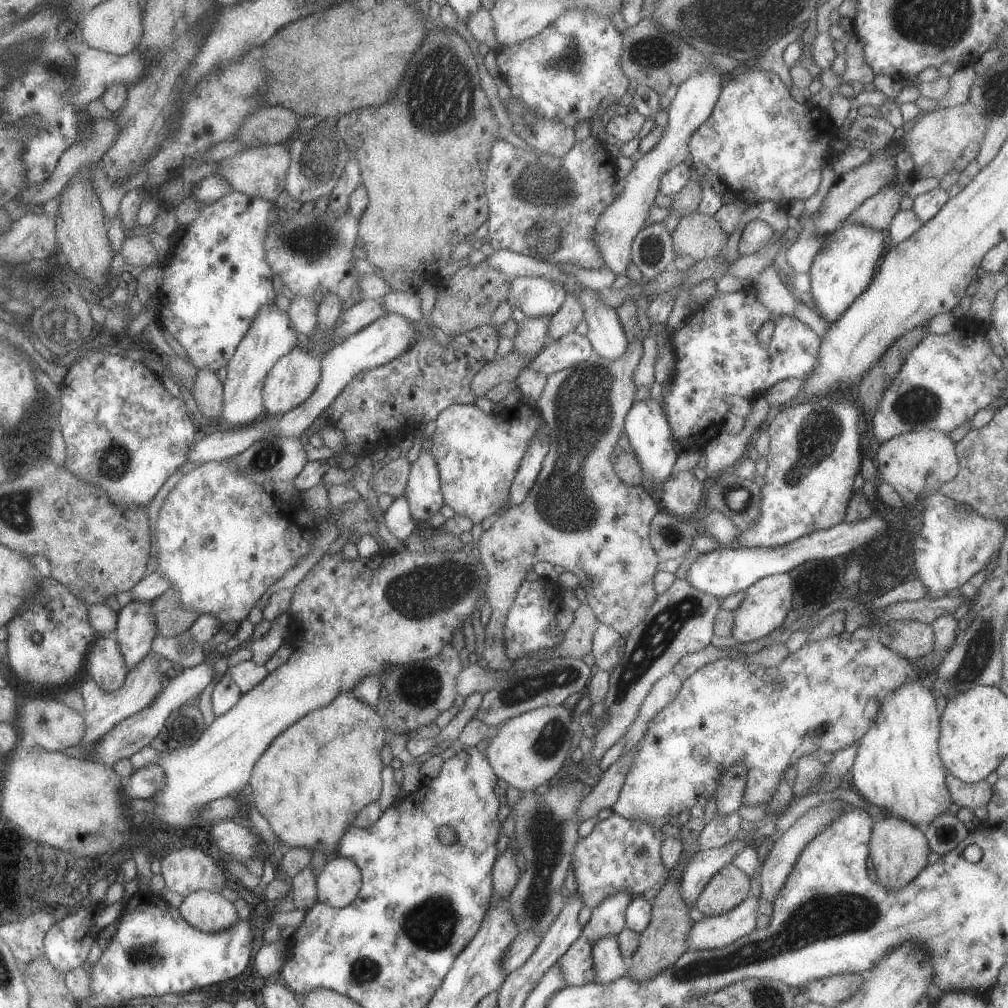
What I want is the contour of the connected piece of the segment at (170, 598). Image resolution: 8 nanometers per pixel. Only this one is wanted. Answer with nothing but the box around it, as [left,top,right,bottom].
[151,586,198,637]

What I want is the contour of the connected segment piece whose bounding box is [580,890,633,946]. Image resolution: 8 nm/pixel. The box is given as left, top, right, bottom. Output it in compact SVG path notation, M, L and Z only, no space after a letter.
M620 890L602 900L595 908L583 928L580 936L593 946L595 941L607 936L617 936L626 926L624 912L633 895Z

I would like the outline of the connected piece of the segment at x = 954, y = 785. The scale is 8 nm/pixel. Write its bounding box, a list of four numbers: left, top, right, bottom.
[944,773,992,810]

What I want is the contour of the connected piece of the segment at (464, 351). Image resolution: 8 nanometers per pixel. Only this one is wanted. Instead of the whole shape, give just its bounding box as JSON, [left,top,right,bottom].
[324,325,498,459]

